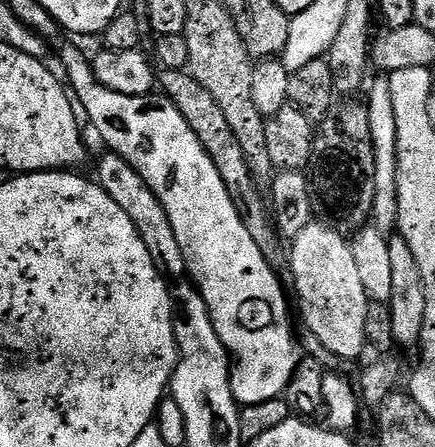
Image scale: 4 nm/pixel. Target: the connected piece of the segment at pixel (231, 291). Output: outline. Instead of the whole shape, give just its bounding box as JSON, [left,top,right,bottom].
[59,44,297,406]

